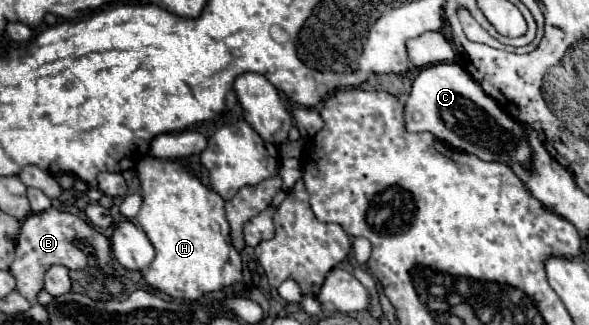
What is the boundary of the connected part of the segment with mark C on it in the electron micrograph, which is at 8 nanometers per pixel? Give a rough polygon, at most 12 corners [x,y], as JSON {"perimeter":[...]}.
{"perimeter":[[460,65],[424,67],[406,129],[530,165],[524,127]]}

